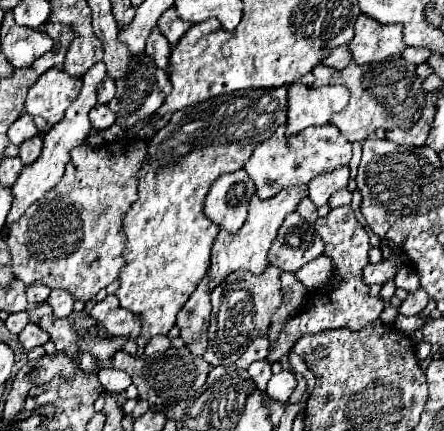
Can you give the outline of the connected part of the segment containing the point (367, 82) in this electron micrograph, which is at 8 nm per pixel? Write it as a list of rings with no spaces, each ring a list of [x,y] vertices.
[[[391,56],[381,62],[373,62],[367,66],[357,66],[351,62],[347,70],[335,70],[329,66],[315,66],[313,68],[315,82],[311,86],[325,86],[325,84],[341,84],[351,92],[347,108],[339,112],[339,132],[349,138],[351,142],[355,140],[365,140],[369,138],[377,128],[393,130],[393,128],[411,128],[423,108],[423,98],[425,92],[421,90],[421,80],[415,74],[415,68],[409,62],[403,62],[401,56]]]

